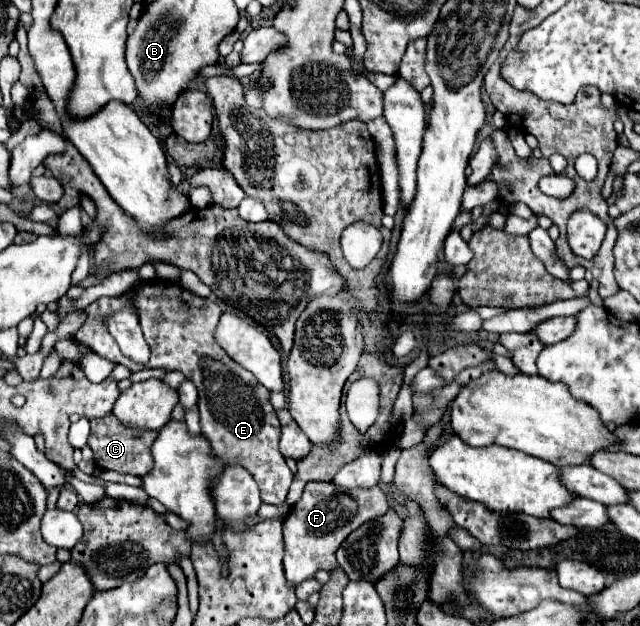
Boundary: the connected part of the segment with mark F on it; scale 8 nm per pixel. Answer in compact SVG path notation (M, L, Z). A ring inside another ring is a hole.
M308 482L302 498L292 506L284 520L284 570L290 584L312 578L316 570L336 568L336 550L348 538L350 532L362 524L386 514L388 502L384 492L374 486L370 490L344 490L332 486L332 482Z

